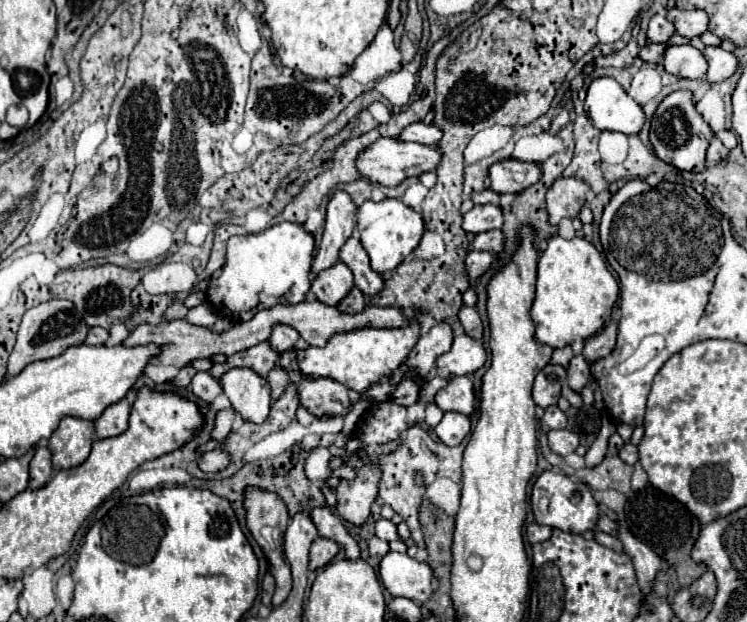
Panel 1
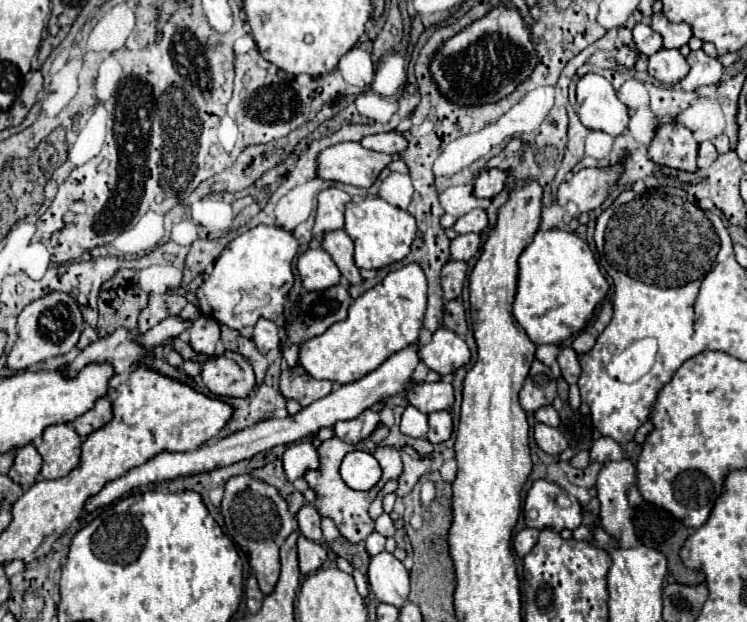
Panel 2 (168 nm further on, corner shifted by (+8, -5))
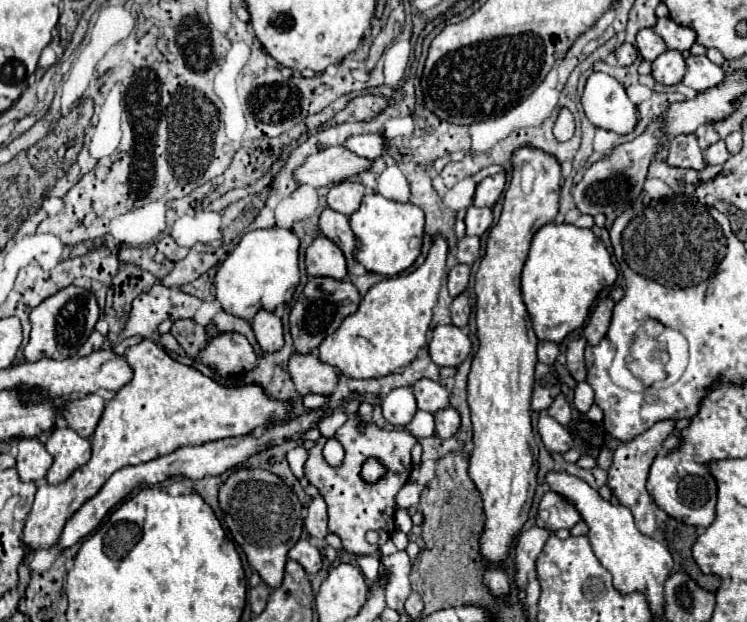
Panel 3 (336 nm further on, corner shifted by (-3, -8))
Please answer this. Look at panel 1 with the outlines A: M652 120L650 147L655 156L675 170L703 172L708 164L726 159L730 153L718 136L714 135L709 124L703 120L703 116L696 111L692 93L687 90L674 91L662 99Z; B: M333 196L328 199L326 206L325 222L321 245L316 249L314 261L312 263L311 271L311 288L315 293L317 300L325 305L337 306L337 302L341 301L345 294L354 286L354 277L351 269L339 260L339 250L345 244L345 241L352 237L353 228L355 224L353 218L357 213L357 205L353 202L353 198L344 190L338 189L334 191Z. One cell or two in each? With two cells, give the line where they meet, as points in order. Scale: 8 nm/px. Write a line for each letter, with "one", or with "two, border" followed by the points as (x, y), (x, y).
A: two, border (715, 135), (705, 151), (705, 160), (708, 163)
B: two, border (338, 260), (325, 268), (312, 275)

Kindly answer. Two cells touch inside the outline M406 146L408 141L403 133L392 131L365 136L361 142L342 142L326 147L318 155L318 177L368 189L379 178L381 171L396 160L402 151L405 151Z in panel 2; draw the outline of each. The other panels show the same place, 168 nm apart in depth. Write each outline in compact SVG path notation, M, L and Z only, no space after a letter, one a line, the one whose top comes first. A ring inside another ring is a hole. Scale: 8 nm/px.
M392 131L365 136L360 144L365 149L399 156L402 151L405 151L408 141L406 141L403 133Z
M342 142L335 144L335 146L326 147L318 155L318 177L327 181L332 180L345 185L350 184L351 186L368 189L379 178L381 171L398 157L398 155L365 149L360 142Z

